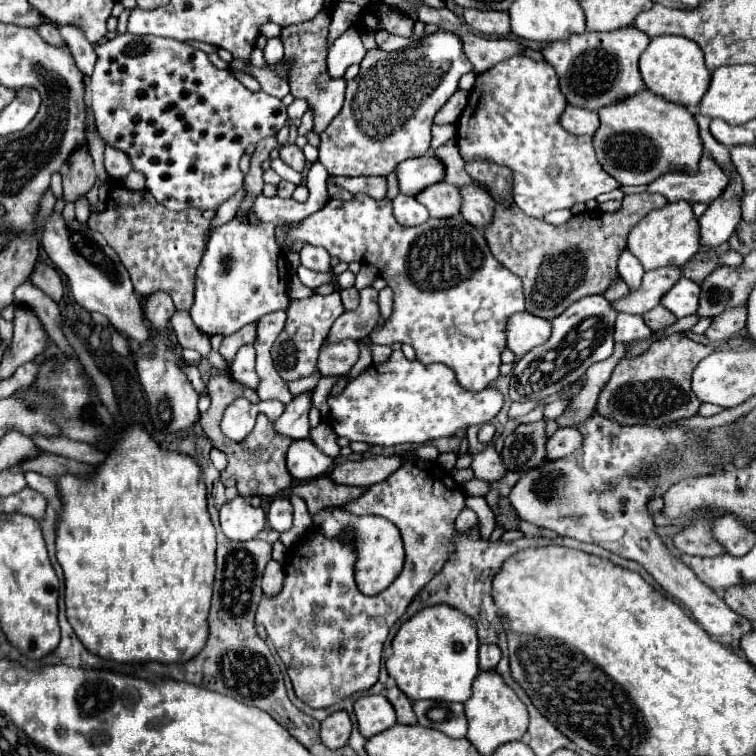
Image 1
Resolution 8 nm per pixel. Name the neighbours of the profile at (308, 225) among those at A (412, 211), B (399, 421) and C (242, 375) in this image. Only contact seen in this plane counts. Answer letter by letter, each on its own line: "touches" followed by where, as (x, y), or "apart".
A: touches (401, 224)
B: touches (454, 375)
C: apart

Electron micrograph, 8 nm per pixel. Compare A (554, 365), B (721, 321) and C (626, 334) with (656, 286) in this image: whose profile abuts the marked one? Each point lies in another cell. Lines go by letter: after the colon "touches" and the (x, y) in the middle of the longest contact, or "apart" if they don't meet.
A: touches (614, 308)
B: apart
C: touches (631, 313)

